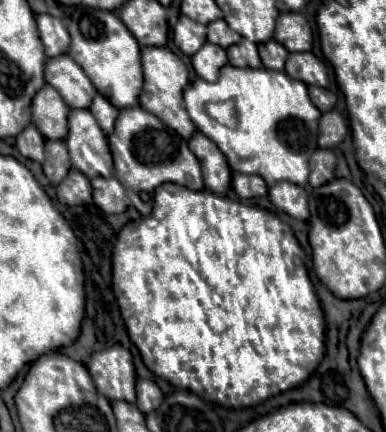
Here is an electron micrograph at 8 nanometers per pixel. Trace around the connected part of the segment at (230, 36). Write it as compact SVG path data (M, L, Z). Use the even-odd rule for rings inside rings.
M217 19L215 23L207 25L207 41L215 43L215 45L219 45L223 49L227 49L227 47L239 43L241 35L235 33L223 19Z

